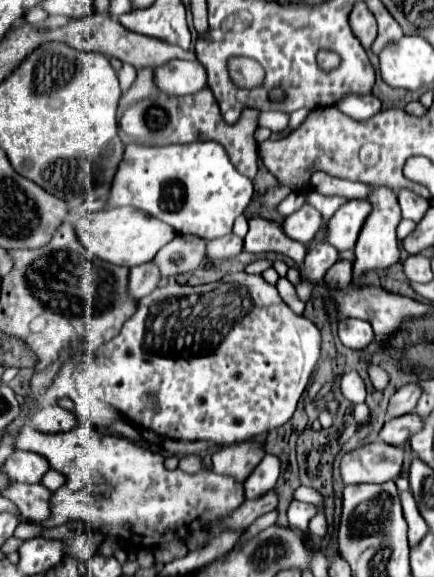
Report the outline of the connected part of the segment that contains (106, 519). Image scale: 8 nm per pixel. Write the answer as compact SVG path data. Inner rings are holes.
M26 425L16 437L16 449L44 455L52 469L66 475L66 483L54 493L52 515L44 527L58 527L68 521L82 519L90 529L96 529L104 535L124 539L134 547L152 547L172 539L186 541L190 535L202 535L202 527L206 527L206 523L216 523L222 515L226 515L226 511L232 511L244 501L244 487L240 483L222 479L222 475L214 475L214 471L200 471L196 475L186 475L178 469L166 471L164 459L158 451L138 447L120 435L96 433L96 429L90 425L78 425L72 431L54 435L42 435L40 431L32 431L32 427Z

